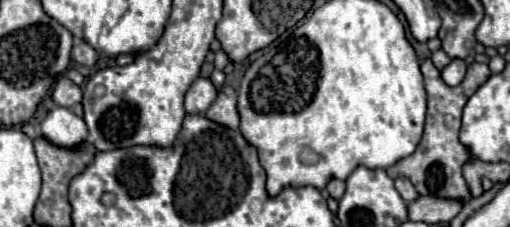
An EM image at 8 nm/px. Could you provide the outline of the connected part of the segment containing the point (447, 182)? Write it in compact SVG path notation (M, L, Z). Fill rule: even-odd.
M430 60L422 62L422 74L424 74L424 86L426 86L426 94L428 94L428 112L426 112L424 136L422 136L414 154L398 160L386 172L390 178L396 178L398 174L406 176L414 184L414 188L420 196L450 198L450 200L460 200L462 204L468 204L472 200L472 194L470 194L470 188L464 180L462 168L466 162L474 160L474 156L470 154L470 148L464 146L458 138L460 118L462 118L462 110L464 110L464 104L468 102L468 98L490 78L492 72L486 64L474 62L468 66L466 78L454 88L444 84L444 80L440 78L438 70L432 66Z

